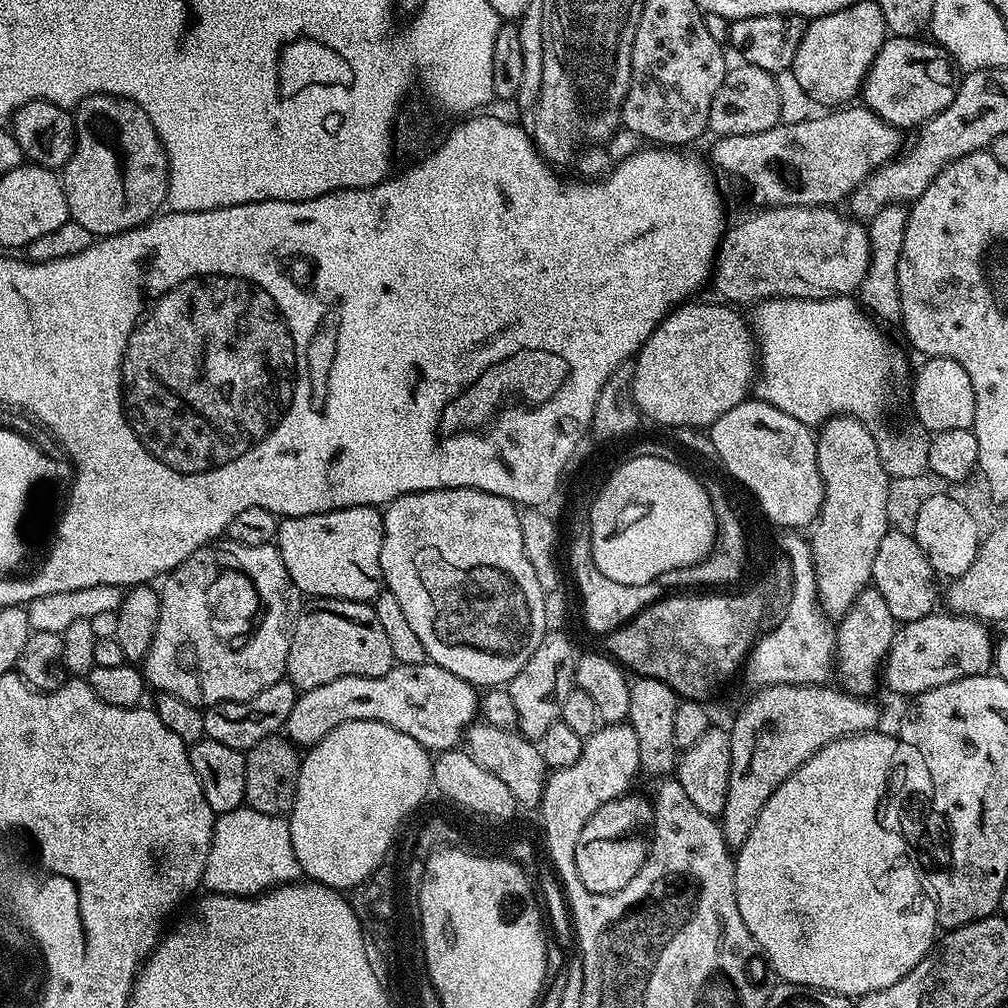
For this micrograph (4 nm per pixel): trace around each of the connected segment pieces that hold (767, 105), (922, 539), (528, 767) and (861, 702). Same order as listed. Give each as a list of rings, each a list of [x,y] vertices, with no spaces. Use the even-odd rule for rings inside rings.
[[[740,62],[737,65],[737,68],[736,65],[729,67],[722,86],[718,86],[718,94],[714,94],[714,102],[710,102],[708,132],[716,138],[758,134],[770,130],[782,120],[777,77],[753,64]]]
[[[944,490],[927,498],[919,507],[912,535],[918,546],[922,546],[922,554],[926,554],[930,566],[940,578],[955,578],[966,574],[966,570],[970,570],[974,563],[982,539],[982,531],[980,532],[975,514],[962,501],[947,496],[947,491]]]
[[[483,722],[468,725],[462,740],[463,747],[482,766],[482,770],[490,770],[494,778],[502,778],[506,786],[510,786],[510,794],[514,794],[517,805],[535,809],[544,793],[546,769],[539,747],[533,741],[521,736],[519,731],[498,730],[498,726],[490,726]]]
[[[769,684],[761,687],[744,704],[744,709],[730,724],[730,782],[726,786],[726,806],[721,810],[718,823],[724,841],[729,849],[739,850],[746,842],[758,814],[762,814],[762,806],[778,790],[782,782],[798,766],[802,766],[822,746],[840,740],[843,736],[856,736],[860,732],[871,732],[877,727],[880,712],[871,703],[871,699],[863,696],[852,696],[839,687],[821,686],[819,684]]]

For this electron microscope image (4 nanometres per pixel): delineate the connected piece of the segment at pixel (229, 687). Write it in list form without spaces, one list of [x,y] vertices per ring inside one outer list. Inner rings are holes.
[[[224,538],[219,542],[213,542],[206,546],[202,546],[198,550],[194,550],[194,554],[190,554],[190,558],[186,558],[186,562],[182,562],[174,571],[163,577],[158,591],[160,593],[158,630],[154,630],[154,642],[150,642],[150,650],[144,656],[142,661],[142,671],[144,673],[145,681],[147,681],[151,687],[153,684],[153,686],[156,687],[155,691],[157,693],[165,692],[166,694],[174,694],[178,698],[182,698],[182,702],[190,702],[194,707],[203,710],[208,708],[211,704],[217,704],[222,700],[249,700],[254,694],[266,690],[266,686],[274,686],[274,682],[285,679],[288,671],[288,655],[290,654],[292,631],[294,630],[296,619],[298,618],[298,614],[302,607],[302,594],[294,586],[294,582],[290,578],[290,574],[282,562],[280,551],[276,549],[275,543],[270,543],[266,546],[242,546],[241,544],[233,544],[231,540]],[[260,618],[262,618],[262,622],[264,622],[262,626],[264,626],[266,630],[262,630],[262,634],[256,636],[256,642],[250,644],[250,648],[246,648],[246,650],[250,650],[250,652],[258,652],[258,650],[260,650],[260,644],[266,640],[266,646],[264,646],[264,648],[266,648],[266,654],[264,654],[264,656],[244,656],[244,658],[246,658],[246,660],[242,660],[244,666],[240,666],[240,668],[232,668],[232,672],[228,672],[228,674],[220,672],[220,668],[214,670],[214,664],[210,666],[210,644],[214,644],[214,642],[220,640],[220,634],[222,634],[220,624],[226,624],[226,622],[232,620],[232,624],[236,624],[236,626],[240,624],[242,630],[244,630],[244,622],[250,622],[250,620],[260,622]]]

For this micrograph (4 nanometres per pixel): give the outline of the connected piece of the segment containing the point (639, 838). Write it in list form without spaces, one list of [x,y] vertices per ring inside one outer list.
[[[629,794],[606,802],[594,810],[590,822],[578,834],[574,866],[582,886],[594,894],[614,894],[642,870],[648,857],[650,829],[654,808],[644,796]]]

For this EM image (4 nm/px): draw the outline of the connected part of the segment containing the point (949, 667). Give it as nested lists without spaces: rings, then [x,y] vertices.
[[[955,614],[923,616],[909,624],[901,623],[888,651],[888,659],[882,665],[883,683],[888,683],[896,692],[907,698],[915,698],[921,692],[954,682],[958,678],[985,675],[994,664],[994,636],[988,633],[989,625],[970,616]]]

